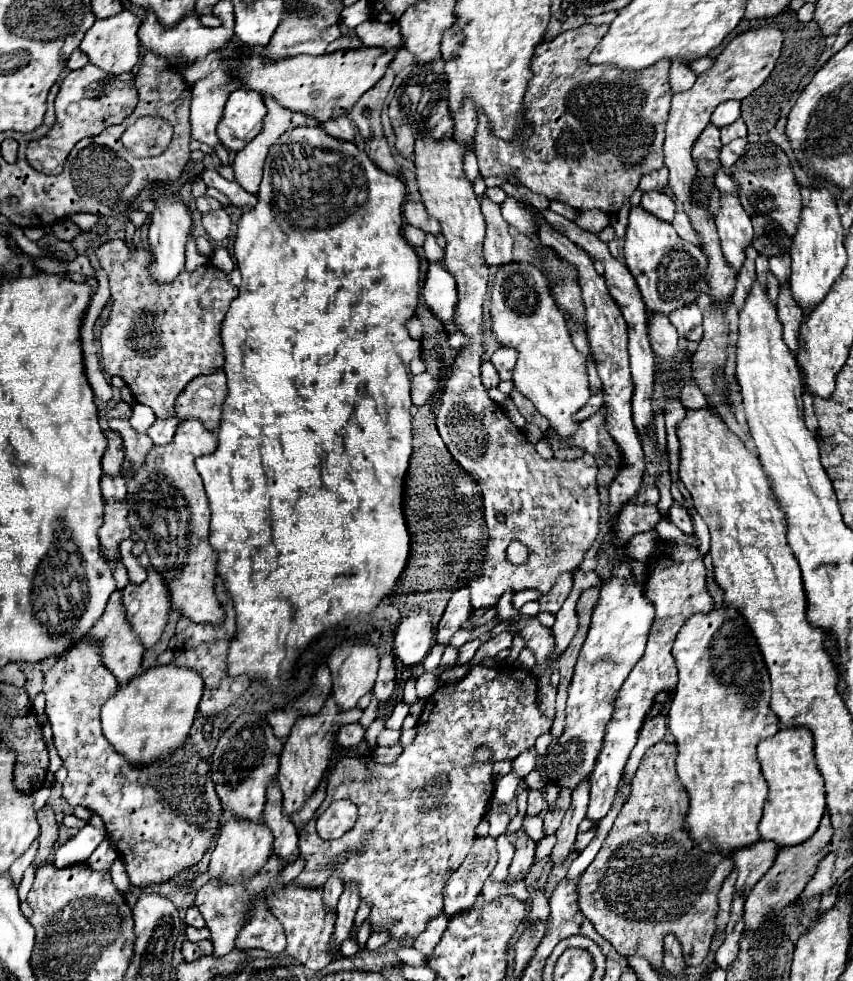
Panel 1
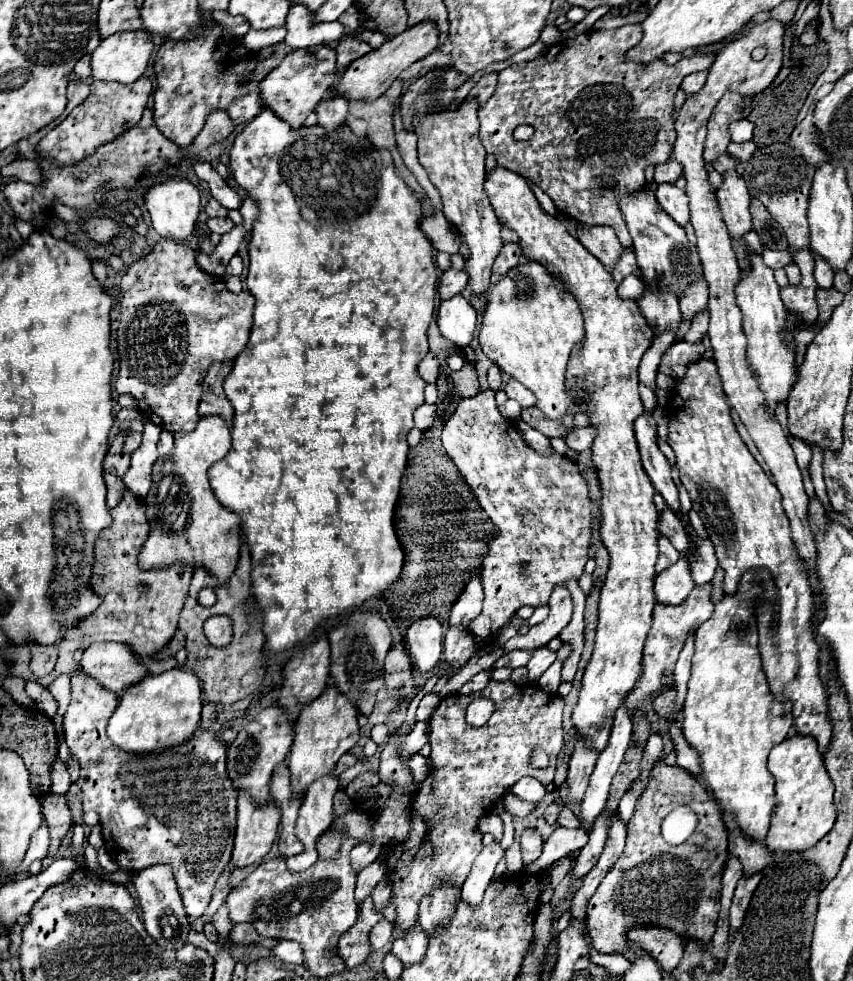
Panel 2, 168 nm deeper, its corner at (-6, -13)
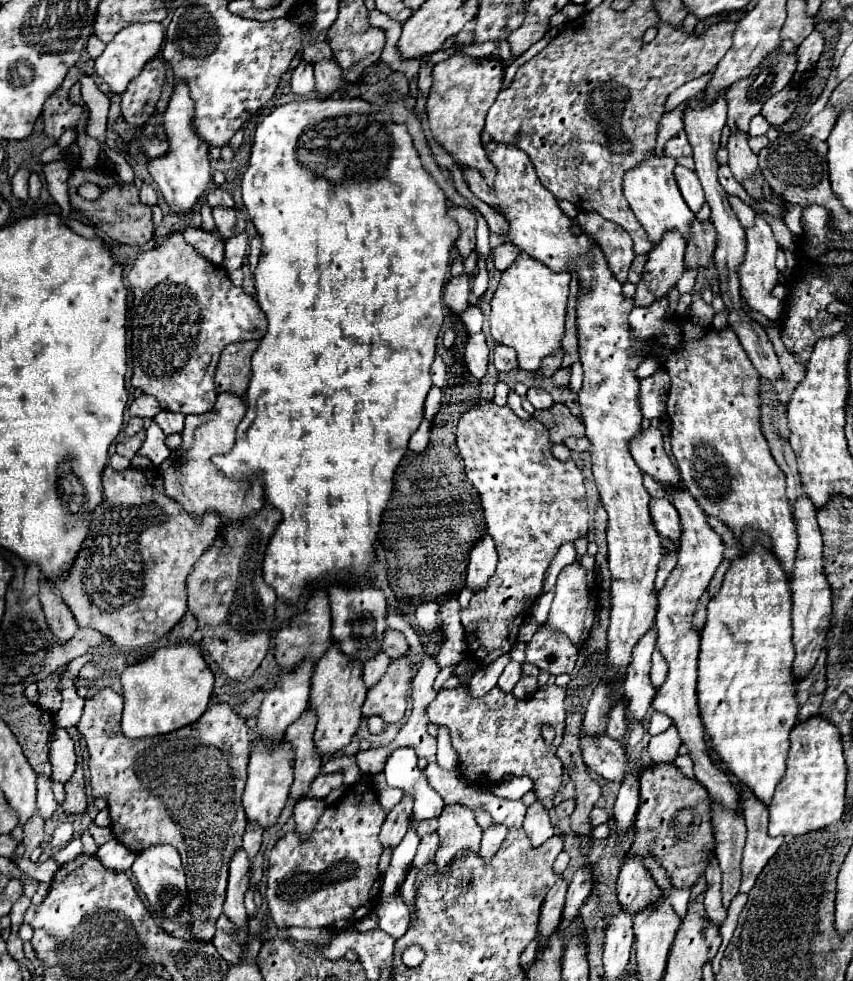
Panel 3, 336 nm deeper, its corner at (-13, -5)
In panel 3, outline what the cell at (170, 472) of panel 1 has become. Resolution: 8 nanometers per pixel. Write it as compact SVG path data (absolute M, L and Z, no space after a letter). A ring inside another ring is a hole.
M220 393L216 405L204 415L188 415L182 431L182 451L172 455L162 467L160 475L168 497L178 501L190 515L198 521L204 511L218 511L222 519L242 519L246 515L258 513L264 505L264 483L262 479L254 481L232 481L214 463L212 455L226 453L234 447L234 433L242 417L246 415L246 403L234 393ZM186 447L186 449L184 449Z

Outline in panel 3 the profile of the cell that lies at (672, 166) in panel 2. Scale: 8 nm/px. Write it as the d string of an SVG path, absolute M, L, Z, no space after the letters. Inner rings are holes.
M680 131L676 137L672 137L672 139L666 143L664 151L666 151L666 155L676 157L676 159L682 157L682 155L692 155L692 147L690 147L690 141L686 139L686 133Z

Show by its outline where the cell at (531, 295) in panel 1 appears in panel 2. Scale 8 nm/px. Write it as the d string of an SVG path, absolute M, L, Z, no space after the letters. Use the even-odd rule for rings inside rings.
M537 261L513 267L489 293L487 311L479 331L483 353L537 397L535 407L549 419L561 421L577 399L567 389L567 363L583 345L583 317L577 301Z

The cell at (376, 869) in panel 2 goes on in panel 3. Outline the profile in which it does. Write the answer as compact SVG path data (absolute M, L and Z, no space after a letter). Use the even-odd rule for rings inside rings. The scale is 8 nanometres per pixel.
M404 793L402 801L390 811L388 819L382 825L382 833L380 833L380 841L384 847L394 849L402 841L402 837L408 831L408 819L412 815L412 805L414 805L414 797Z

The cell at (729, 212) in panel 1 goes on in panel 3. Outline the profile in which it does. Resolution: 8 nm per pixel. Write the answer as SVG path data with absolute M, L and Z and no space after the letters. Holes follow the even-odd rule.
M738 129L730 133L726 149L728 149L728 167L732 169L736 181L740 183L748 179L758 167L758 155L752 153L748 145L748 133L742 133Z

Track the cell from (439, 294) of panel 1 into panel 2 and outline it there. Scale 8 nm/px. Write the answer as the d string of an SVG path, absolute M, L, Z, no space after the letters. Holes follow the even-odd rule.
M453 295L441 301L437 325L445 339L453 341L457 347L467 347L475 333L475 309L463 295Z

